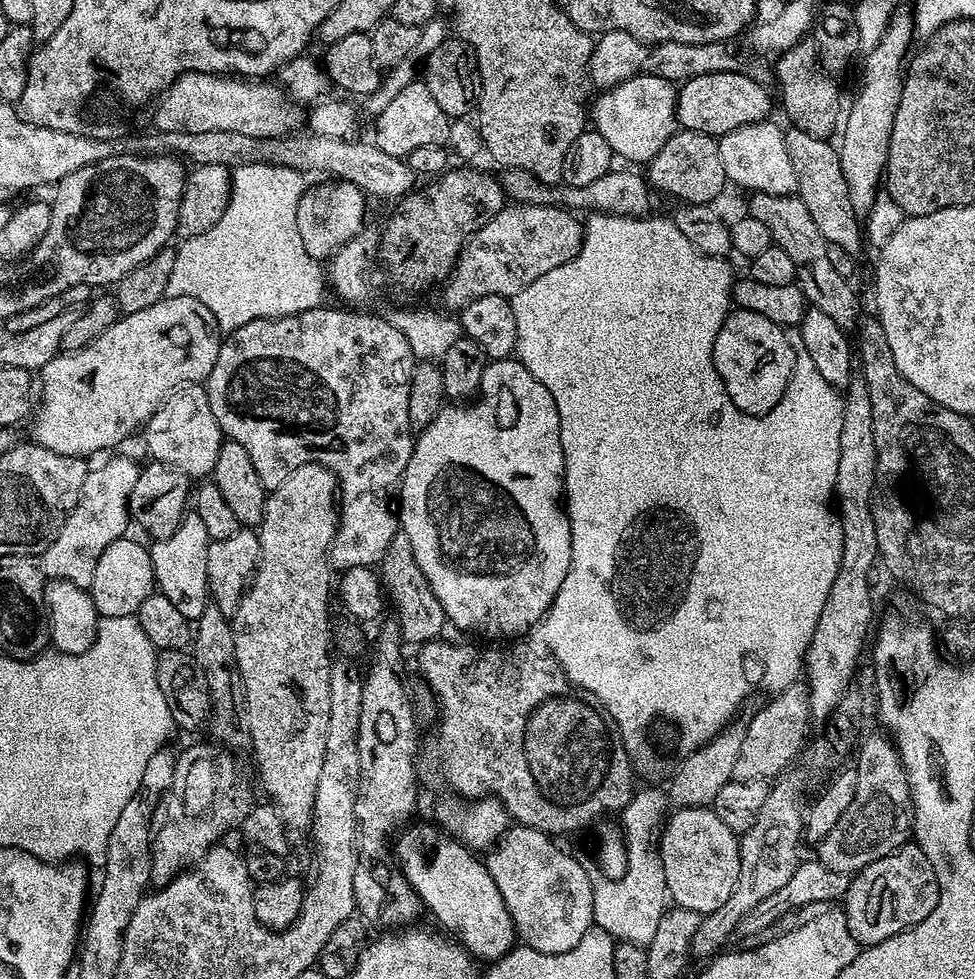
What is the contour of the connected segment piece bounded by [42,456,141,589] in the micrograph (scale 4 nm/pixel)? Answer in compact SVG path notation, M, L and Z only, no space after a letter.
M116 456L105 464L89 471L82 484L82 494L78 506L66 518L58 538L42 554L42 567L48 580L68 580L79 588L87 589L94 578L94 566L110 542L121 539L130 525L128 499L134 482L138 482L141 465L135 464L128 456Z

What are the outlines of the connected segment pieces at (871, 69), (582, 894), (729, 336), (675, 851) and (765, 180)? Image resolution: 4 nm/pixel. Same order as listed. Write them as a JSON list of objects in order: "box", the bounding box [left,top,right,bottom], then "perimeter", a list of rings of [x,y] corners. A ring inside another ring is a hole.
[{"box":[838,8,916,218],"perimeter":[[[900,8],[888,20],[880,41],[868,52],[864,60],[864,77],[860,80],[860,93],[852,105],[847,105],[846,115],[842,120],[844,137],[838,143],[842,174],[850,190],[850,204],[856,215],[864,218],[871,212],[876,197],[881,195],[882,181],[885,179],[890,163],[888,147],[894,130],[894,114],[902,98],[906,61],[909,59],[908,47],[912,44],[912,35],[916,24],[906,9]]]},{"box":[486,824,594,954],"perimeter":[[[516,824],[507,828],[504,835],[486,852],[488,873],[490,878],[494,878],[498,894],[502,894],[502,902],[506,902],[510,910],[517,937],[522,941],[523,947],[533,948],[542,954],[566,954],[566,950],[574,950],[574,946],[582,942],[582,934],[594,926],[593,881],[589,880],[583,866],[556,844],[559,843],[547,832],[528,828],[525,824]]]},{"box":[712,308,798,416],"perimeter":[[[736,308],[729,311],[728,317],[722,322],[722,330],[718,330],[718,338],[714,338],[712,357],[714,366],[730,394],[730,402],[734,402],[738,410],[751,416],[761,416],[778,406],[782,394],[786,394],[792,371],[798,367],[794,344],[793,341],[788,341],[788,336],[789,333],[779,324],[770,322],[770,318],[764,317],[763,314],[754,314],[754,310]]]},{"box":[658,807,740,914],"perimeter":[[[711,807],[676,808],[663,821],[658,851],[668,894],[675,907],[707,914],[730,902],[730,894],[738,886],[740,841]]]},{"box":[718,119,796,196],"perimeter":[[[771,119],[759,120],[738,130],[730,130],[719,137],[718,154],[722,154],[722,170],[726,170],[733,185],[749,188],[752,194],[790,196],[796,192],[796,175],[794,166],[790,166],[790,154],[786,154],[785,129],[772,123]]]}]

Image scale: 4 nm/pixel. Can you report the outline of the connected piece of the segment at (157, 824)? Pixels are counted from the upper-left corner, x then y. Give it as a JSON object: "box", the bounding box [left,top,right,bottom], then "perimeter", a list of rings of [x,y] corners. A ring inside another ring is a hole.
{"box":[152,742,254,886],"perimeter":[[[216,742],[208,744],[192,744],[184,753],[176,756],[174,778],[166,790],[166,794],[158,802],[152,815],[152,878],[156,886],[169,884],[175,876],[191,869],[193,864],[203,858],[208,849],[217,843],[219,836],[227,834],[231,828],[239,829],[244,823],[246,814],[254,806],[252,800],[252,784],[244,773],[244,768],[235,760],[233,753],[227,747]]]}

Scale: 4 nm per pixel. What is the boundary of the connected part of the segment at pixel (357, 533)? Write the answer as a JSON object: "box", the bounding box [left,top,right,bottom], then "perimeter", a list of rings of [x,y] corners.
{"box":[206,306,418,570],"perimeter":[[[321,306],[299,312],[293,316],[279,316],[276,320],[255,320],[246,322],[246,326],[235,328],[233,332],[223,337],[218,354],[218,362],[214,362],[214,370],[210,370],[206,381],[206,391],[210,398],[210,410],[214,410],[214,418],[218,422],[221,433],[227,439],[238,442],[238,446],[246,449],[254,462],[254,470],[258,470],[258,478],[265,489],[277,488],[298,466],[307,464],[321,464],[336,475],[338,481],[338,527],[336,539],[332,542],[332,555],[330,563],[333,569],[343,570],[350,566],[366,566],[371,568],[379,565],[380,559],[386,554],[386,546],[394,542],[398,531],[398,512],[394,507],[400,491],[400,479],[404,477],[406,466],[412,457],[414,443],[414,430],[410,426],[410,382],[412,369],[418,360],[410,348],[401,330],[395,329],[388,318],[371,316],[368,312],[348,310],[343,312],[340,308]]]}

